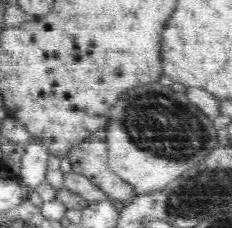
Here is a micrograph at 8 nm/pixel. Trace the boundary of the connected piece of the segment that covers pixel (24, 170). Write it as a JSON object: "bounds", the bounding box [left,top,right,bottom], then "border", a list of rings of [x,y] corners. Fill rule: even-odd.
{"bounds":[16,138,51,190],"border":[[[31,138],[24,150],[26,152],[22,156],[21,165],[16,173],[22,185],[35,190],[38,185],[45,182],[48,160],[51,155],[35,138]]]}

